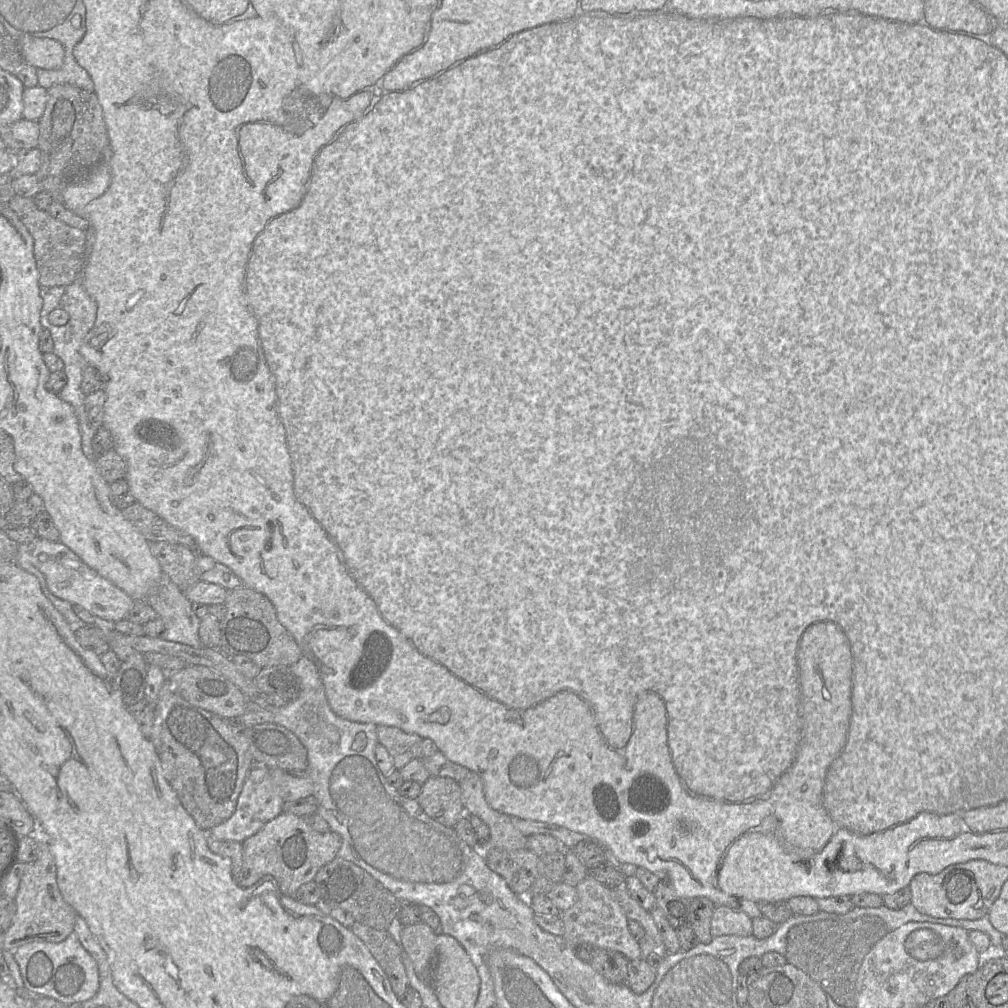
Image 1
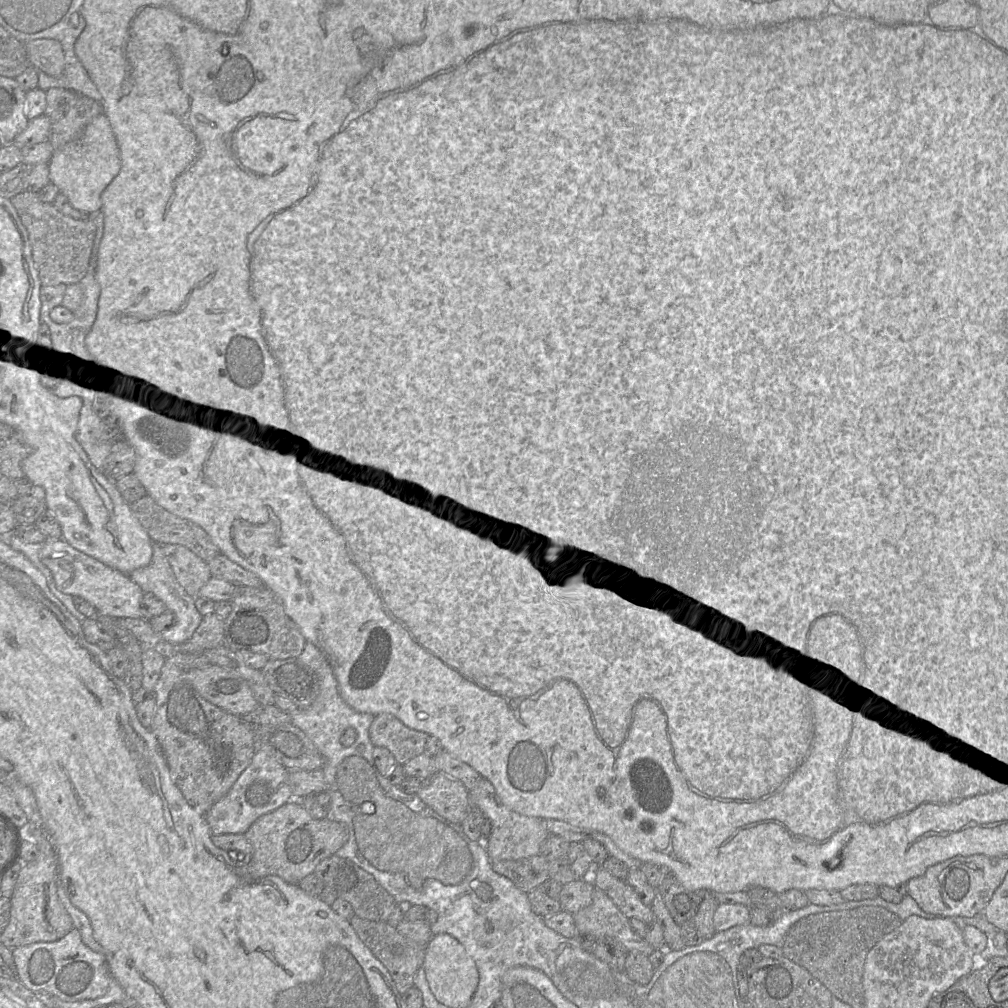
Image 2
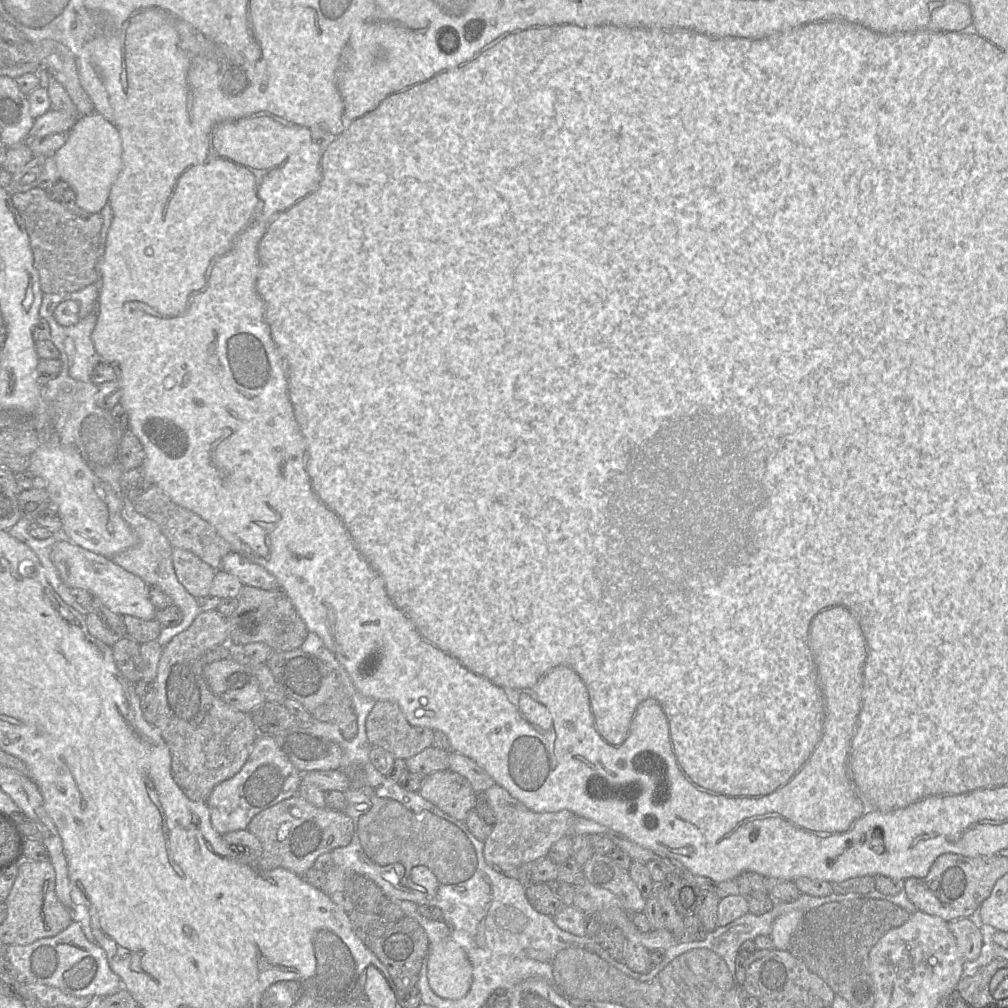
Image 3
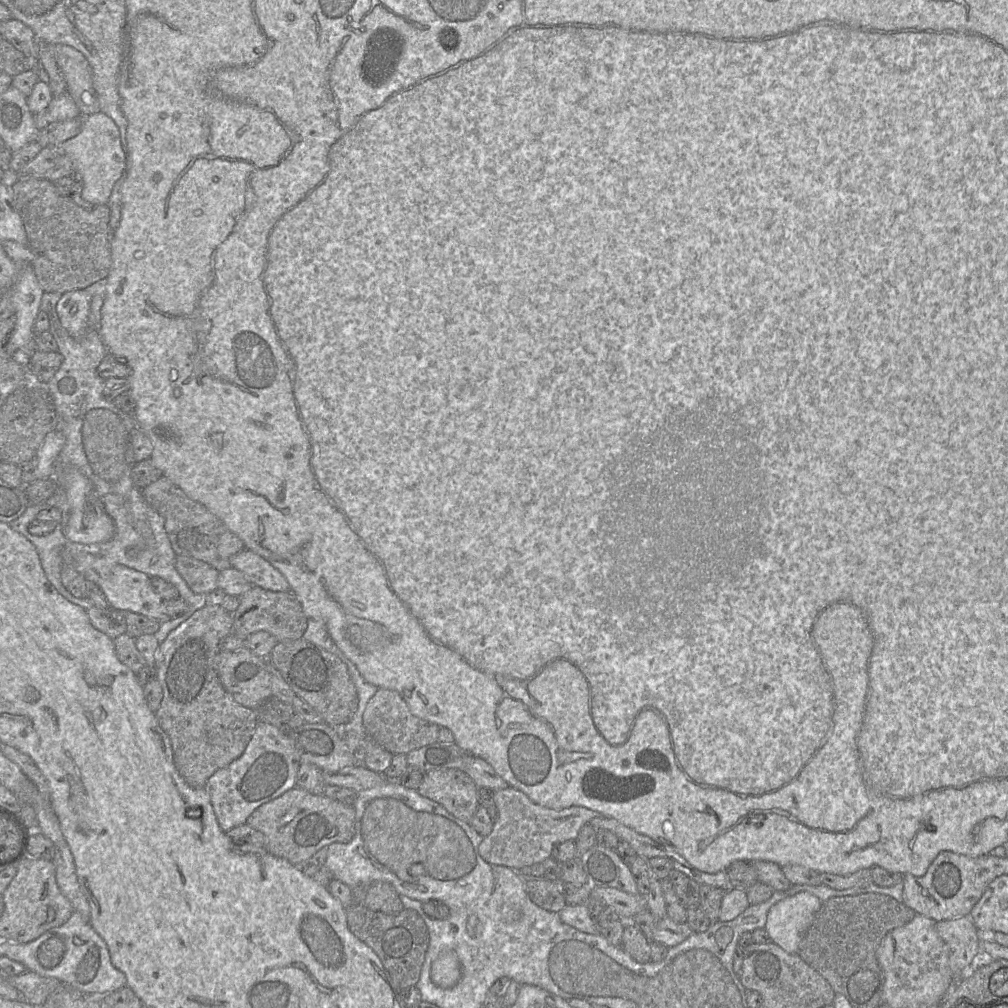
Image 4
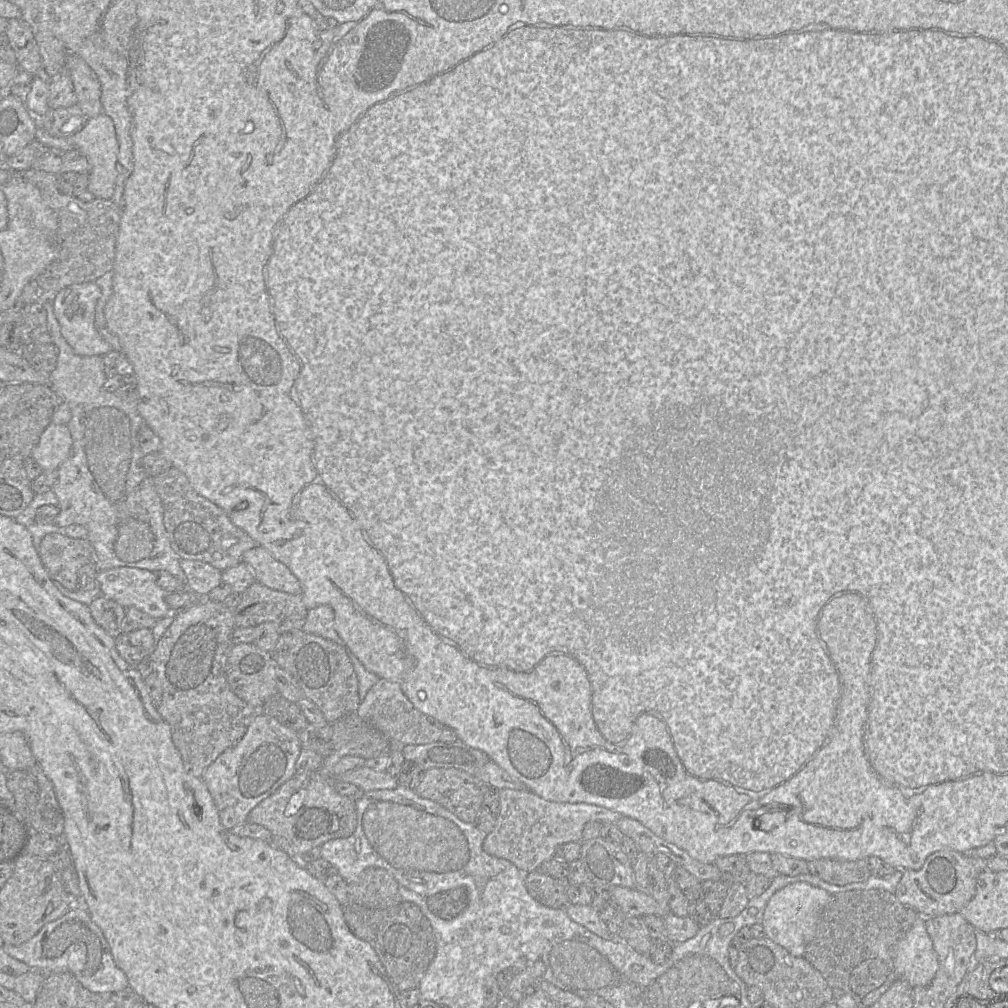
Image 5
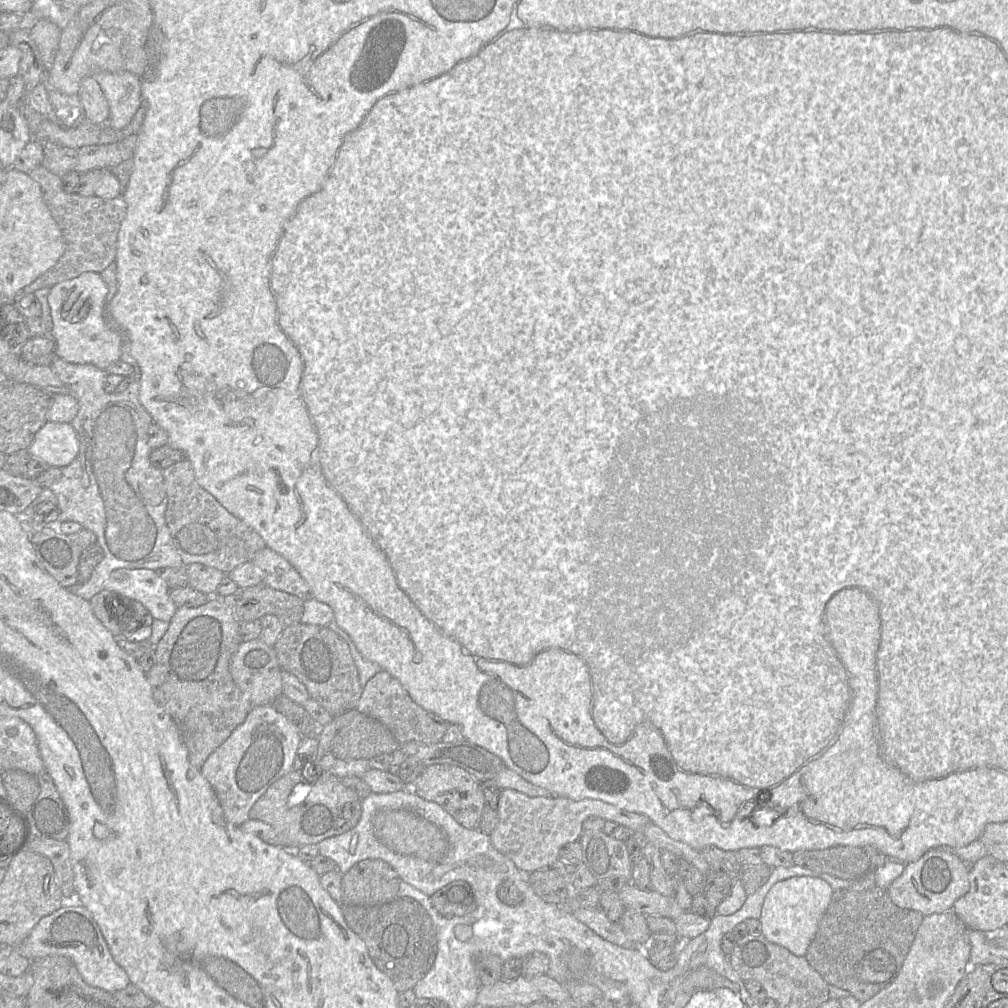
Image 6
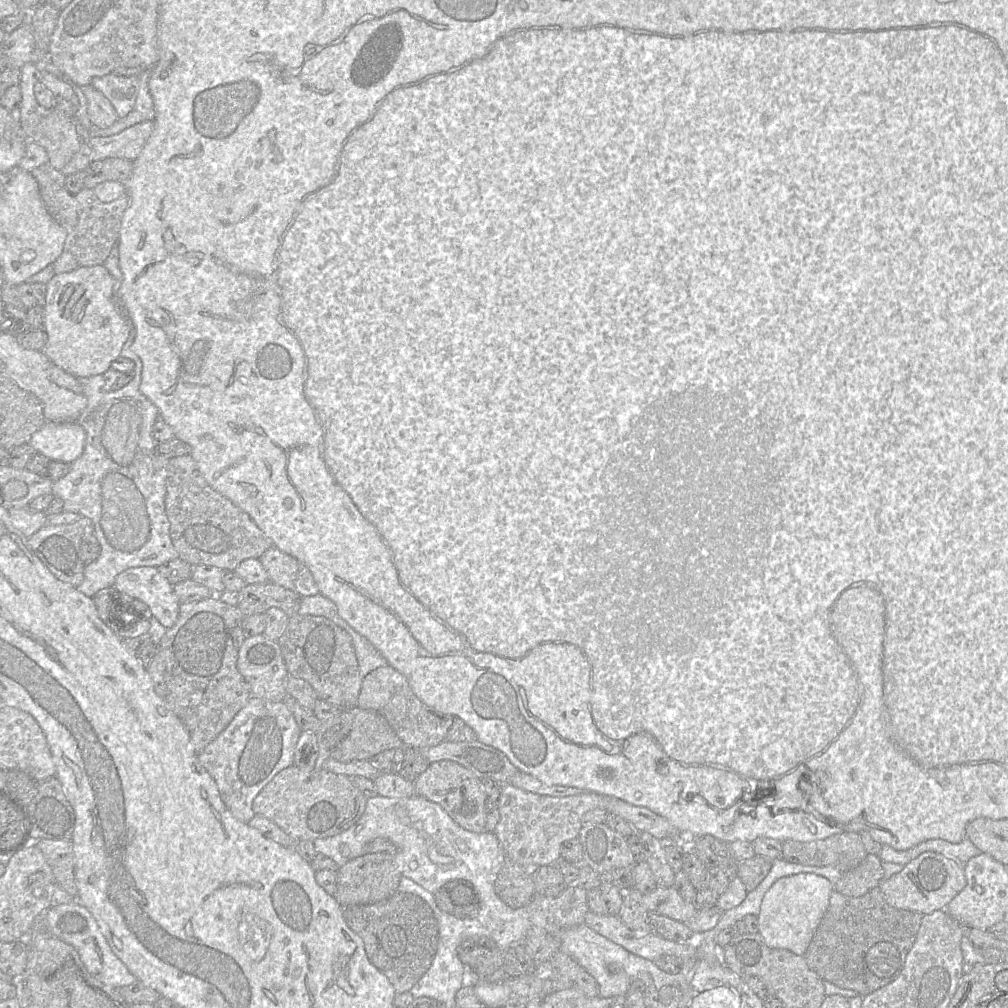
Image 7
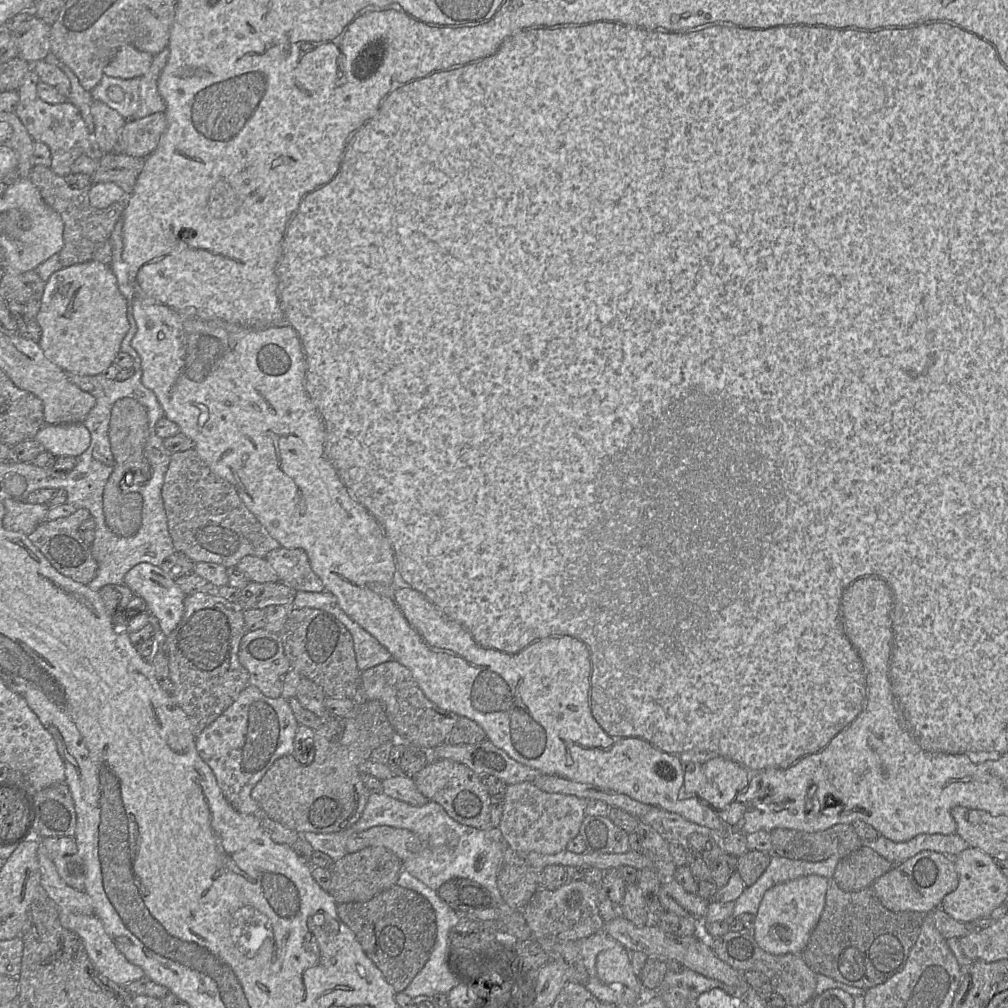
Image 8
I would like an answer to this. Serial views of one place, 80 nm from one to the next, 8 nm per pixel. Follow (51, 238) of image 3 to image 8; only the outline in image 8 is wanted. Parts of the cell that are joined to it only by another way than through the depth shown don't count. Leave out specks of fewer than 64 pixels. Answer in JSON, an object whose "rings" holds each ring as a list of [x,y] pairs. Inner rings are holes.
{"rings":[[[34,166],[29,179],[39,189],[45,203],[61,216],[64,223],[64,246],[59,253],[62,267],[65,268],[94,260],[96,252],[105,243],[110,242],[115,225],[128,205],[128,196],[124,196],[106,208],[97,209],[90,204],[90,188],[71,188],[65,177],[55,174],[50,167]]]}

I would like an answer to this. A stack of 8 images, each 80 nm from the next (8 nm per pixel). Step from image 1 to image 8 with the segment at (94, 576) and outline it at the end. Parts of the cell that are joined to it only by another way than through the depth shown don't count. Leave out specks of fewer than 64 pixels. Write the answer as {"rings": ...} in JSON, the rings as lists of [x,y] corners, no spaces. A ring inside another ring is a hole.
{"rings":[[[139,563],[124,576],[124,584],[146,601],[148,612],[159,622],[161,637],[168,636],[181,621],[185,594],[160,566]]]}

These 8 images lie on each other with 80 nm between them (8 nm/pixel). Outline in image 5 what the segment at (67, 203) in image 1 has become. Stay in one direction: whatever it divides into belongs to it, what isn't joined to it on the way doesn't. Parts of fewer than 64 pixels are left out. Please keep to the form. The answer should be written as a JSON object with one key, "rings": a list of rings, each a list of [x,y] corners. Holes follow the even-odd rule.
{"rings":[[[104,113],[95,118],[89,118],[78,133],[68,138],[73,138],[75,149],[79,150],[88,160],[88,191],[95,198],[111,200],[117,178],[116,164],[118,159],[118,142],[111,118]]]}

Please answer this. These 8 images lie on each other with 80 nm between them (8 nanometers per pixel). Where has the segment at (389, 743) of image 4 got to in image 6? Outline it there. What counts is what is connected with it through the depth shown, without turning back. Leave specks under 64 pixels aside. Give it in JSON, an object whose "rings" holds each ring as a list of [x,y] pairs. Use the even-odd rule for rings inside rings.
{"rings":[[[381,670],[369,679],[355,709],[386,726],[400,745],[407,742],[437,744],[442,742],[450,725],[416,703],[402,683],[385,670]]]}

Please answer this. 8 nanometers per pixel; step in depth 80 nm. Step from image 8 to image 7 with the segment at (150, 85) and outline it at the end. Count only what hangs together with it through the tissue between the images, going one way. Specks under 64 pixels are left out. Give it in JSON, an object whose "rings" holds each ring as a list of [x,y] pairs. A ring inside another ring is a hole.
{"rings":[[[151,69],[144,70],[138,75],[139,91],[132,111],[124,118],[118,118],[116,122],[109,127],[98,128],[92,125],[92,127],[86,131],[86,138],[83,138],[83,140],[88,140],[88,137],[112,136],[135,124],[153,120],[155,107],[148,85],[150,73]]]}

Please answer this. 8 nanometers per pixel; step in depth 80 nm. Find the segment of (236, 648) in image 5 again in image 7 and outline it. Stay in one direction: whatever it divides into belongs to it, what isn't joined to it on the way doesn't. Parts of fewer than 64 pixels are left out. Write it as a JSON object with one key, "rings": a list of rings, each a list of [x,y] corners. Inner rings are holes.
{"rings":[[[263,633],[246,637],[239,649],[237,669],[249,686],[250,696],[267,701],[281,701],[287,693],[287,679],[289,673],[282,655],[281,647],[276,640],[270,640]]]}

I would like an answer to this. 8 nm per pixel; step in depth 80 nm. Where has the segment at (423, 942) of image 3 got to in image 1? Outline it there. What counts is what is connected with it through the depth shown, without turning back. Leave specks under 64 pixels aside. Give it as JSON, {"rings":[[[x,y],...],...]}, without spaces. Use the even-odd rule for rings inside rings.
{"rings":[[[355,921],[352,932],[365,944],[386,973],[397,996],[405,993],[409,980],[402,962],[402,947],[386,930],[377,930]]]}

